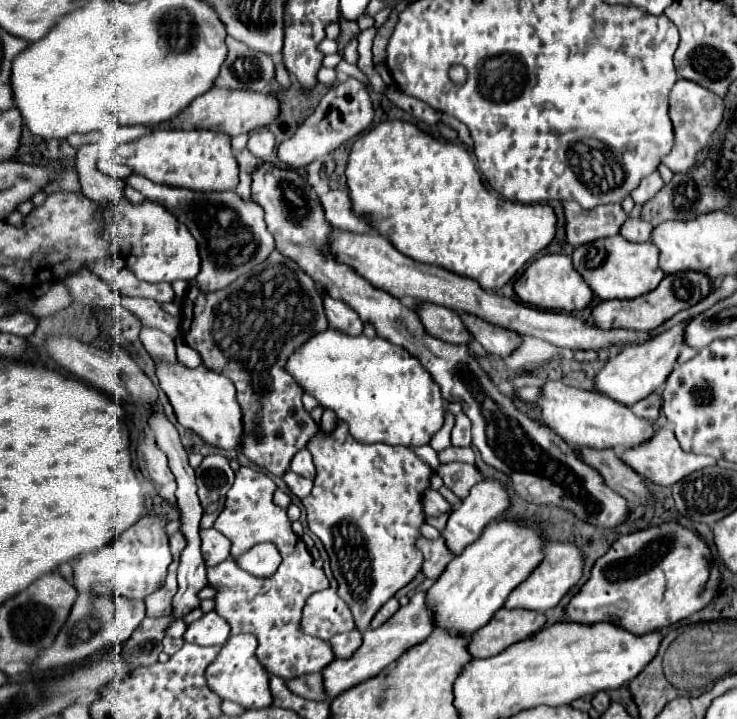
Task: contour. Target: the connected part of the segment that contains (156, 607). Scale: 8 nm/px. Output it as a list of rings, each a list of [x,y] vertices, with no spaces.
[[[168,574],[164,586],[160,592],[154,592],[150,598],[146,598],[146,614],[148,616],[168,616],[170,614],[170,606],[172,606],[172,598],[178,592],[176,586],[176,576]]]

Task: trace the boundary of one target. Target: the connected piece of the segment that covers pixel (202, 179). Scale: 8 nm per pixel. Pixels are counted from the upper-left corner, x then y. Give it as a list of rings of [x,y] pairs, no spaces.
[[[154,130],[136,142],[118,148],[118,160],[152,182],[194,192],[230,192],[238,186],[238,162],[230,150],[230,138],[210,130]]]

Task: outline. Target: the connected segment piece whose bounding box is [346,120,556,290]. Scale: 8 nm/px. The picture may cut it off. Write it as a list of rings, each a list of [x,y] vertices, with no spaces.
[[[388,120],[362,134],[350,150],[348,192],[356,212],[368,212],[372,226],[388,238],[396,250],[416,262],[442,266],[450,272],[474,278],[484,290],[502,288],[534,254],[544,250],[556,234],[556,214],[548,204],[518,204],[490,192],[476,172],[466,146],[438,140],[412,122]]]

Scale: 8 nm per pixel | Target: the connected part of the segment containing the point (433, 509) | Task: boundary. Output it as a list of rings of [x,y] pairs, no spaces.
[[[428,490],[424,498],[424,510],[428,516],[442,516],[442,514],[452,514],[452,504],[436,490]]]

